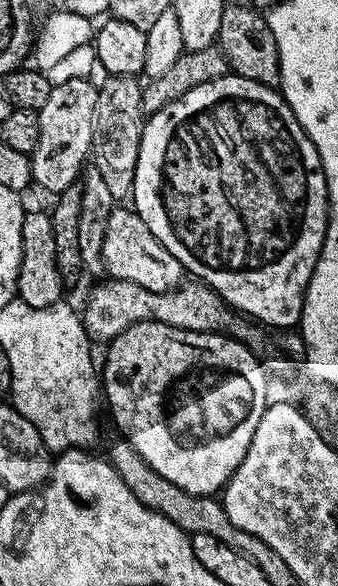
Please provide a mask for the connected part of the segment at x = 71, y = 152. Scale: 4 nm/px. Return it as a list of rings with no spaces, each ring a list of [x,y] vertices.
[[[86,79],[65,82],[64,85],[52,87],[45,106],[37,113],[37,135],[35,146],[29,153],[31,161],[31,178],[47,192],[58,194],[70,184],[76,183],[84,171],[91,155],[93,122],[99,90]]]

